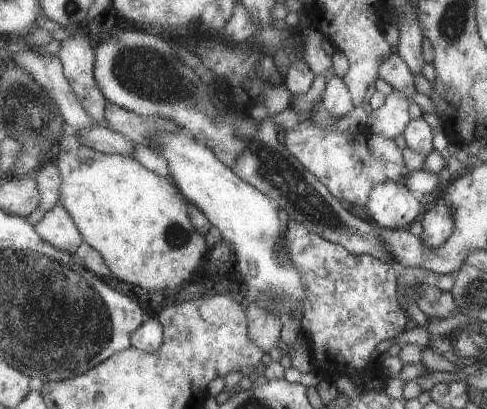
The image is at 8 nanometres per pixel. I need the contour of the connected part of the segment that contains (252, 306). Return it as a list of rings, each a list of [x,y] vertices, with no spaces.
[[[256,301],[250,302],[246,308],[249,313],[250,339],[268,354],[268,351],[277,348],[282,340],[285,318],[278,313],[263,313],[258,309]]]

